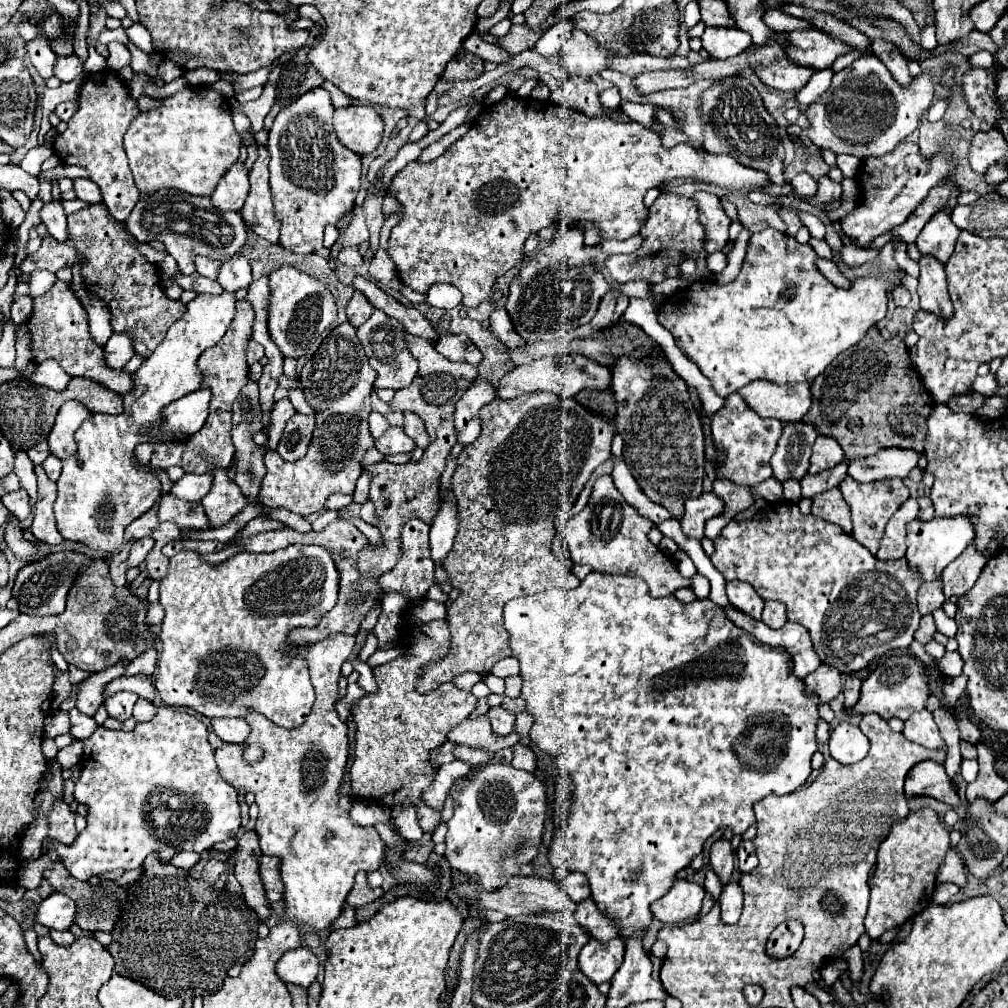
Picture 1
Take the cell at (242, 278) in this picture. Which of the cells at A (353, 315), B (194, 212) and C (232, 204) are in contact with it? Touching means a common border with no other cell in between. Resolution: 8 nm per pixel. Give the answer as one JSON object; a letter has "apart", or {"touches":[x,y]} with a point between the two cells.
{"A":"apart","B":{"touches":[229,255]},"C":"apart"}

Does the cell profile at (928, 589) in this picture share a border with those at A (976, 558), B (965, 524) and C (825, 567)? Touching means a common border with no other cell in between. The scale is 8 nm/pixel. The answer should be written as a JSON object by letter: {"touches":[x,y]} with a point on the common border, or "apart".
{"A":{"touches":[943,588]},"B":{"touches":[931,580]},"C":{"touches":[916,600]}}

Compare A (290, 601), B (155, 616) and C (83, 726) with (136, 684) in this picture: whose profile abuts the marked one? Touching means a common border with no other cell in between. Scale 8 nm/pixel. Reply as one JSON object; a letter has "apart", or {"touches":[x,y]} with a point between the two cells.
{"A":{"touches":[154,688]},"B":"apart","C":"apart"}

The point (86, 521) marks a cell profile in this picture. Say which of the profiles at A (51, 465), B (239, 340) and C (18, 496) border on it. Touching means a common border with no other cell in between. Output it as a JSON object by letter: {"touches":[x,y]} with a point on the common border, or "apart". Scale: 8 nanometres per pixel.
{"A":{"touches":[60,471]},"B":{"touches":[214,345]},"C":"apart"}

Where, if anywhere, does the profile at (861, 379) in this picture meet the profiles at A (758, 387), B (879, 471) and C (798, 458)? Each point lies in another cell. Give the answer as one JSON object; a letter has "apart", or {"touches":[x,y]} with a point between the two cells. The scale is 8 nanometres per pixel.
{"A":{"touches":[812,400]},"B":{"touches":[885,448]},"C":{"touches":[811,423]}}

